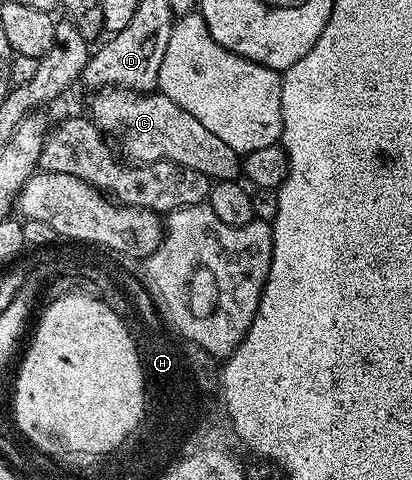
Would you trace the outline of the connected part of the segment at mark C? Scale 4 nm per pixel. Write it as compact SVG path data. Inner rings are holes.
M116 87L97 91L87 110L94 125L111 139L116 152L126 162L150 165L156 161L179 163L184 169L190 169L205 175L210 182L236 181L242 176L241 157L219 135L207 131L195 115L183 111L171 99L159 91L136 94L131 89Z

